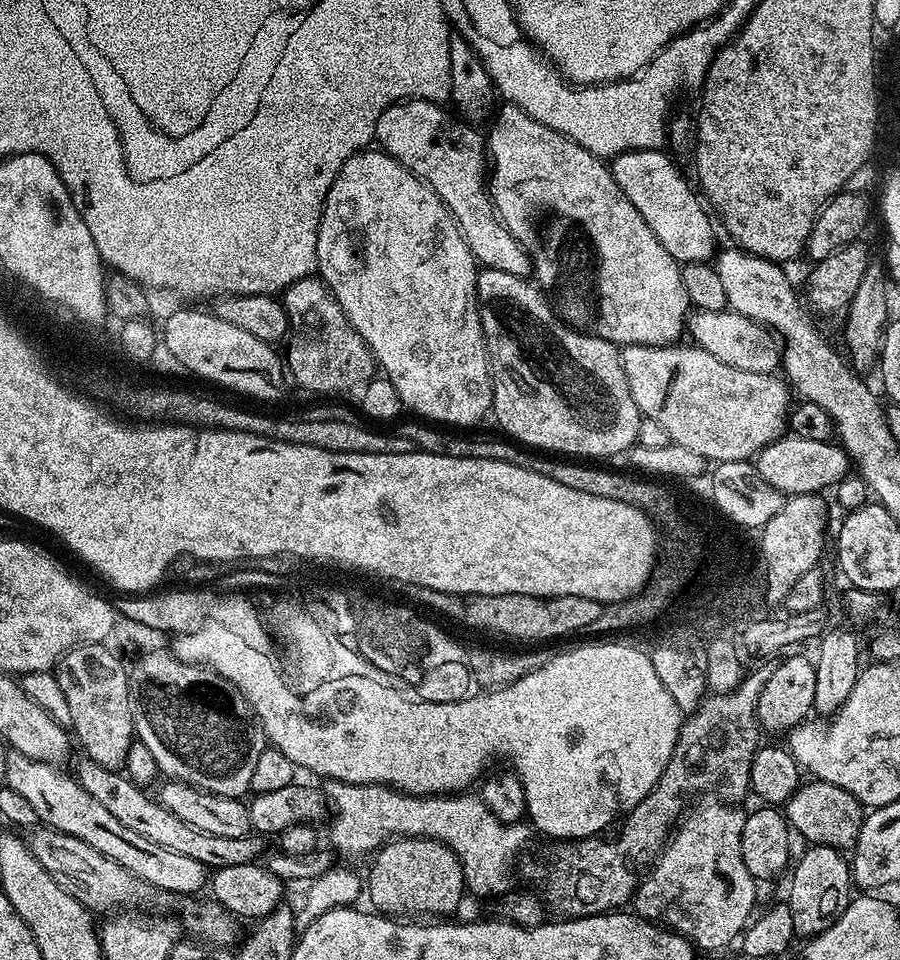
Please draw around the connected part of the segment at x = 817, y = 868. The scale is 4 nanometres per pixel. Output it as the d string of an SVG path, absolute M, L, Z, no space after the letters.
M814 844L805 847L800 861L792 868L792 881L788 884L786 903L794 917L794 930L797 937L807 938L822 934L846 910L848 901L854 895L854 881L850 860L841 849Z

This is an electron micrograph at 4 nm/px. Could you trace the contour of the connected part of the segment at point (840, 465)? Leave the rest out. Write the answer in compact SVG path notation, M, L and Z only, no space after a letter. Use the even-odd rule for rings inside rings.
M785 434L770 442L770 446L766 446L754 457L754 463L758 474L762 474L762 478L766 478L766 482L770 482L770 486L774 486L774 490L786 498L823 493L823 488L831 489L850 474L848 454L839 443L832 440L814 442L795 434Z

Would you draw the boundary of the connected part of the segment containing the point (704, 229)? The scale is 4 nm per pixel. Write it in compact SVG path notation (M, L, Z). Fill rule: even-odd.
M655 148L613 156L610 160L612 177L614 182L618 182L622 194L626 194L630 202L634 202L634 210L638 210L642 218L646 218L646 226L654 230L654 238L658 238L658 242L666 246L666 254L675 258L677 264L709 263L718 252L716 232L712 229L713 217L702 203L697 189L690 180L688 185L679 166L666 153L667 151Z

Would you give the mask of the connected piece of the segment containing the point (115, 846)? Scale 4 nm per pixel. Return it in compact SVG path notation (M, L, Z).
M9 751L6 762L6 784L30 802L39 823L59 832L70 834L86 846L94 846L106 858L114 858L118 866L130 870L138 879L152 885L153 889L177 892L180 898L192 898L209 887L210 869L202 862L189 858L150 842L147 838L134 834L127 826L122 826L118 818L113 818L96 799L90 798L86 790L71 775L64 773L63 767L46 762L38 762L21 752Z

